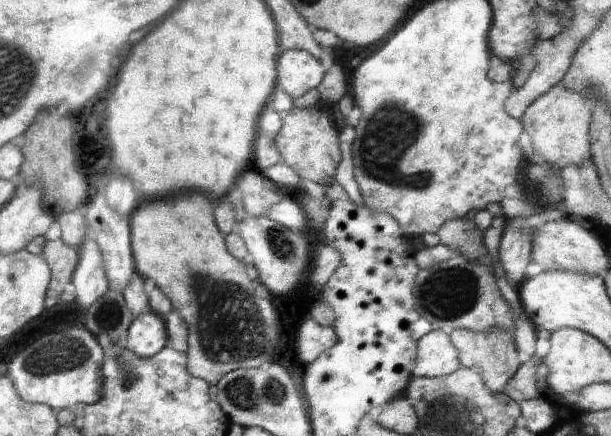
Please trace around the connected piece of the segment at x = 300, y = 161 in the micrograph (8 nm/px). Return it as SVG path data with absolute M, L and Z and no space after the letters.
M320 104L306 110L292 108L286 112L286 116L282 114L282 128L275 138L276 148L282 154L281 160L299 174L301 179L306 178L316 184L330 182L341 160L341 152L338 150L340 130L332 123L330 115L327 104L326 108Z

